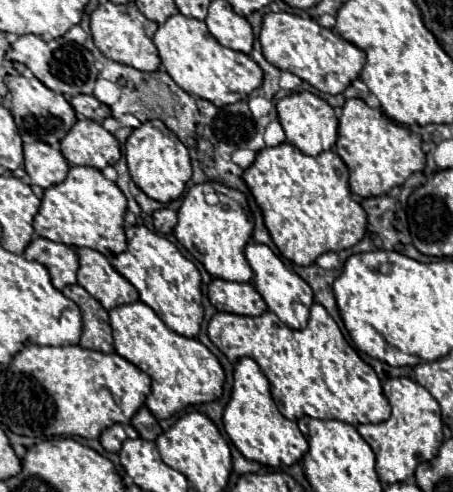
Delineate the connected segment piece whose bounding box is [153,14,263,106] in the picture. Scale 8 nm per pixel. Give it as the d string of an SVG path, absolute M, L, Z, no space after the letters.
M175 14L157 28L153 44L159 50L159 58L165 72L177 82L177 86L183 88L187 94L213 102L215 106L225 106L245 100L263 82L261 68L247 54L221 46L209 34L203 20Z

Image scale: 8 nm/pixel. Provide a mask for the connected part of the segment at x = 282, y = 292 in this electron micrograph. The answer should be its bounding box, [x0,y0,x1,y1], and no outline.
[245,242,313,330]

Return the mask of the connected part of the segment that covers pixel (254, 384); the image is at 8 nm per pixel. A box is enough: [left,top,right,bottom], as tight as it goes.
[223,358,309,470]

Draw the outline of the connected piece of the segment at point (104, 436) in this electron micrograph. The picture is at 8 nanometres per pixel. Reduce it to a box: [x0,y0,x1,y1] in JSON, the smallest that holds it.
[99,424,127,452]

